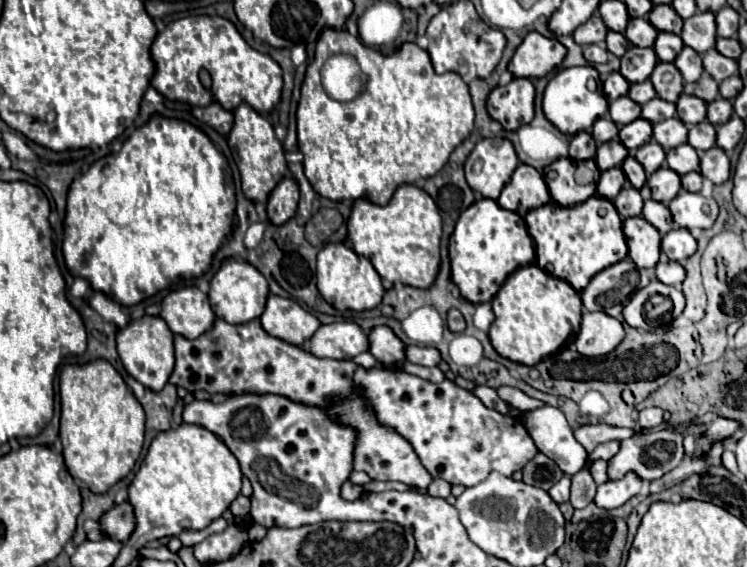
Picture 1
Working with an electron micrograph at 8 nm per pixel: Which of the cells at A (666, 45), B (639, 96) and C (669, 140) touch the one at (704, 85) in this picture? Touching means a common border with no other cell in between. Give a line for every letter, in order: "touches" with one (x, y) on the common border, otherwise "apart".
A: apart
B: apart
C: apart

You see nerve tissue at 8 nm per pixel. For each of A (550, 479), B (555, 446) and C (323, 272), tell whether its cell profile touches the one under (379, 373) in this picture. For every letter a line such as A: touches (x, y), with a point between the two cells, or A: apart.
A: touches (529, 461)
B: touches (529, 434)
C: apart

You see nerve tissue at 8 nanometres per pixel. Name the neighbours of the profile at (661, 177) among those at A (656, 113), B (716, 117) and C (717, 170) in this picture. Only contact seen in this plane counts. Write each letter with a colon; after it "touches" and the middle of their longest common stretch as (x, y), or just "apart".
A: apart
B: apart
C: apart

